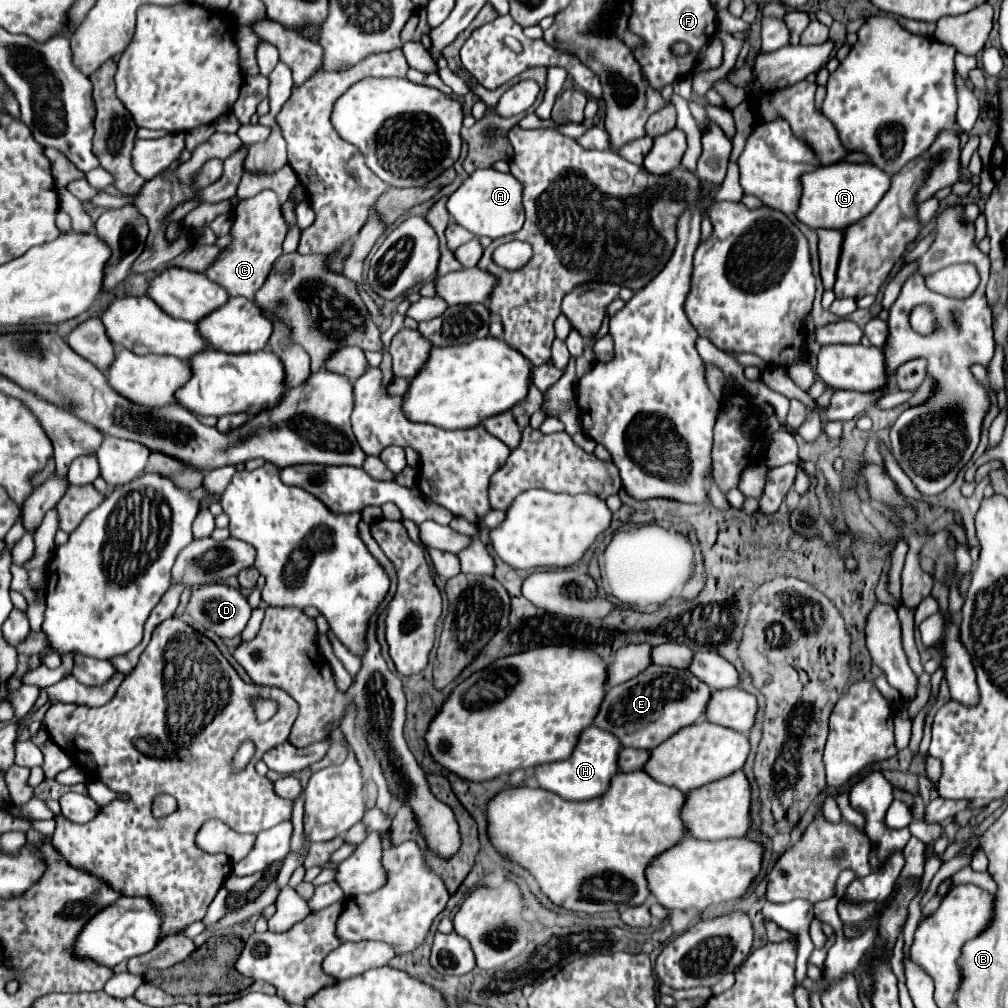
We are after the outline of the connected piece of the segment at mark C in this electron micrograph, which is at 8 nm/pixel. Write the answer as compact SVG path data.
M261 190L257 196L241 200L235 208L235 224L231 228L233 244L225 248L213 268L205 272L207 278L225 288L229 298L243 296L255 302L255 292L265 282L265 276L269 276L269 268L273 266L273 262L281 256L285 234L285 220L281 216L281 206L273 190Z

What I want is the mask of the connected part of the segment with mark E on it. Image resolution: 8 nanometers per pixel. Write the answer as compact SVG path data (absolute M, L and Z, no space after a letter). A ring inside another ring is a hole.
M649 666L633 680L609 688L605 700L593 718L593 724L605 732L611 732L621 740L621 746L651 750L665 742L679 728L695 724L703 718L711 690L705 682L695 678L685 668L673 666Z

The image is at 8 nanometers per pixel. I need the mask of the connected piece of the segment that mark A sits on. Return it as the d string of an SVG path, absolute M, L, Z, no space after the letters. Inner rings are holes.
M481 168L475 170L463 184L449 196L445 208L449 216L475 236L489 236L489 238L501 238L509 236L521 230L525 222L525 212L521 204L523 196L523 186L517 178L511 174L497 172L493 168Z

